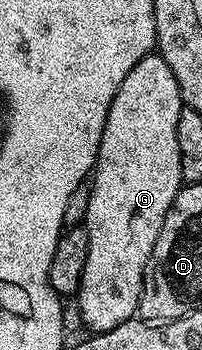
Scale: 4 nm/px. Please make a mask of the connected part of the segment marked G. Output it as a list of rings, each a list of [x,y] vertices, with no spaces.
[[[158,54],[141,58],[137,66],[125,74],[125,82],[121,82],[117,94],[113,94],[113,106],[109,106],[109,118],[105,118],[95,170],[89,180],[91,193],[85,221],[89,254],[77,293],[79,316],[91,327],[92,333],[113,330],[138,313],[145,266],[153,254],[165,214],[169,214],[173,198],[177,198],[184,185],[181,150],[177,150],[177,118],[184,106],[173,70],[169,70]]]

